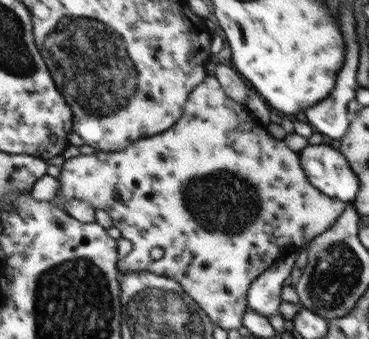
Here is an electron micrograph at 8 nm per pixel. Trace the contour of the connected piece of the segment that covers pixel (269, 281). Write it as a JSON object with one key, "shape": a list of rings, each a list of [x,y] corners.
{"shape":[[[295,253],[280,255],[278,261],[263,271],[248,288],[246,307],[267,318],[279,315],[283,282],[295,266]]]}

